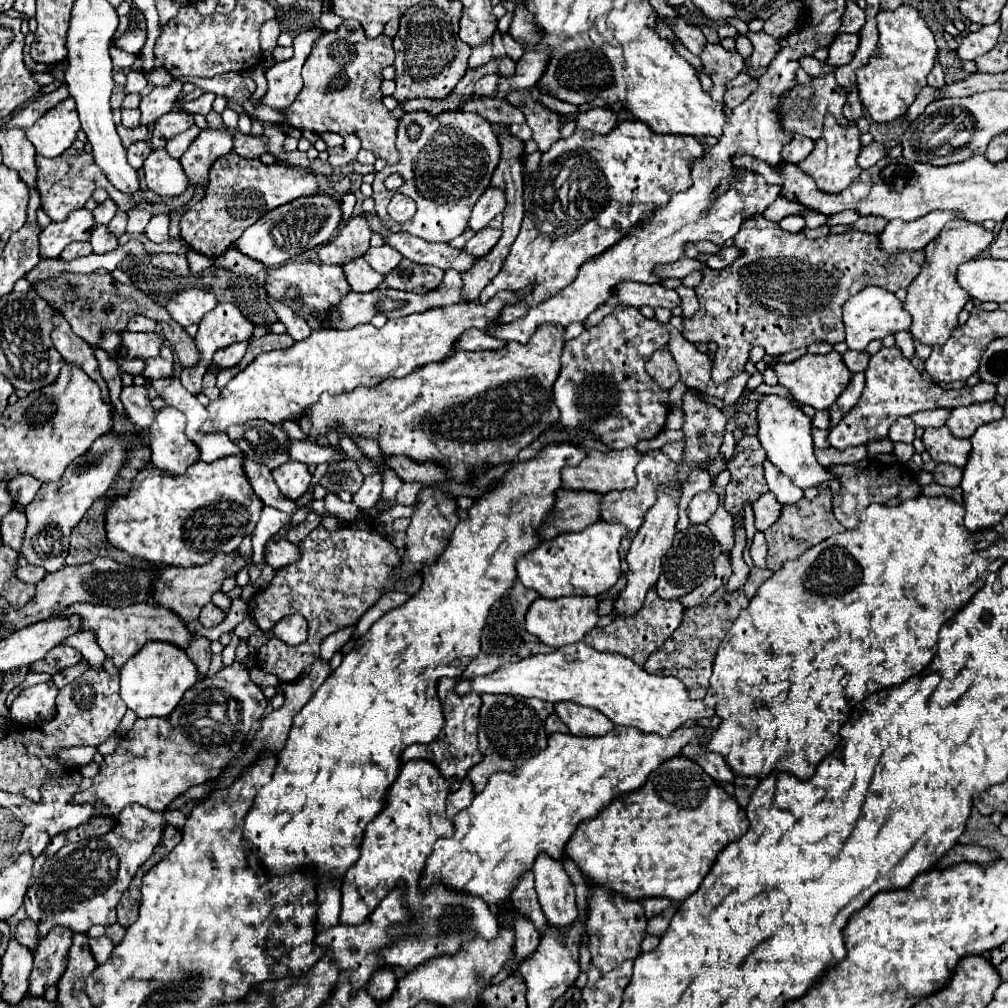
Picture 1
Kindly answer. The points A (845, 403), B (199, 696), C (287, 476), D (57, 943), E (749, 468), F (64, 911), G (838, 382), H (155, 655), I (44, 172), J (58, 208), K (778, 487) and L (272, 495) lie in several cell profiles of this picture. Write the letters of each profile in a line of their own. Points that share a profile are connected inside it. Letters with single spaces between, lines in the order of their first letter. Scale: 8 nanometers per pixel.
A
B
C
D
E
F
G
H
I J
K
L

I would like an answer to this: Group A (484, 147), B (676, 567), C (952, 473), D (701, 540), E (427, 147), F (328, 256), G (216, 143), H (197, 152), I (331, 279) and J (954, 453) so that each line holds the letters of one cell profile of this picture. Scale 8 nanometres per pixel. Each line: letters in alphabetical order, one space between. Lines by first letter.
A E
B D
C
F
G H
I
J

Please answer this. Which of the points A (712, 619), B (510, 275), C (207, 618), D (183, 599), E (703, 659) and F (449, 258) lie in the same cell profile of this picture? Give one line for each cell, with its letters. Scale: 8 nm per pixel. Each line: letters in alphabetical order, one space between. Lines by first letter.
A E
B
C
D
F

